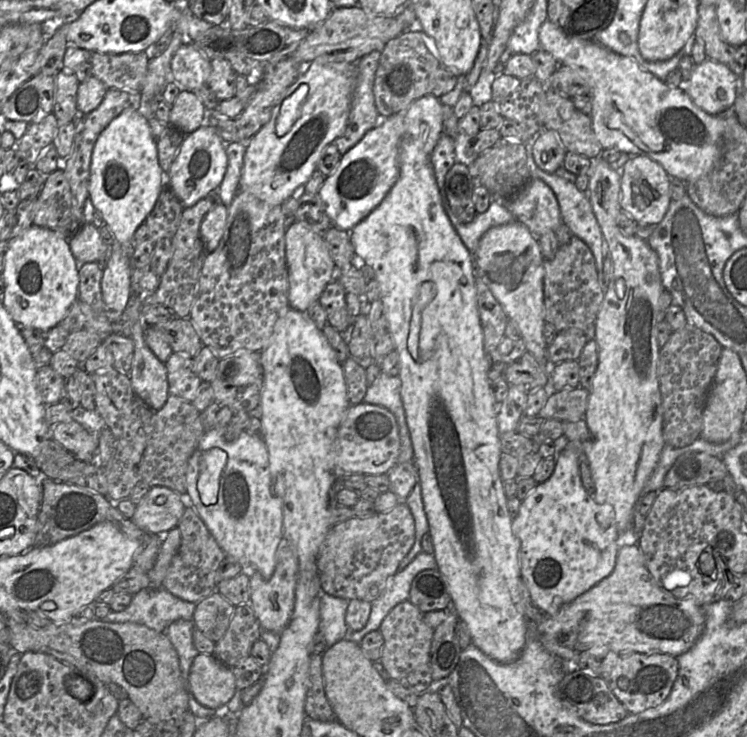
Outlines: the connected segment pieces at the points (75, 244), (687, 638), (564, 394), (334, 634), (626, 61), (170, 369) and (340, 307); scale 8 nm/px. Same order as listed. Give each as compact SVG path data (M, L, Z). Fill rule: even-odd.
M92 224L82 226L68 241L79 264L88 262L104 264L111 251L111 247L102 241L98 228Z
M638 544L624 545L619 549L614 570L607 578L561 608L556 615L544 615L536 631L548 651L572 665L583 657L602 660L609 652L662 652L678 657L703 634L703 606L693 599L677 598L664 591L649 572Z
M582 388L566 389L549 396L537 416L545 420L576 422L583 419L588 407L589 392Z
M321 593L319 633L324 636L327 648L348 633L345 621L348 603L346 599Z
M546 20L539 31L540 50L552 55L559 65L571 66L588 76L592 101L593 132L603 149L616 149L630 155L645 155L658 162L670 177L684 182L695 181L711 172L721 157L726 118L709 114L697 107L681 87L669 86L652 73L643 70L631 58L618 55L594 39L584 40L567 36L558 26Z
M173 352L164 364L169 394L192 402L201 384L201 379L194 372L193 358Z
M335 278L327 284L318 301L327 314L327 324L341 334L350 327L350 316L347 310L345 290Z

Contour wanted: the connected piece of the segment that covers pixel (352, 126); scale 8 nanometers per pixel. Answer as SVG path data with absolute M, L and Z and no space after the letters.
M378 50L372 51L357 62L357 75L346 129L331 143L341 155L353 148L382 119L375 106L373 94L380 54Z

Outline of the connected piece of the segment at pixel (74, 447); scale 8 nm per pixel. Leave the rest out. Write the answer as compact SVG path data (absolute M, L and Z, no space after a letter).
M75 420L56 424L51 437L80 461L91 462L97 454L98 441Z

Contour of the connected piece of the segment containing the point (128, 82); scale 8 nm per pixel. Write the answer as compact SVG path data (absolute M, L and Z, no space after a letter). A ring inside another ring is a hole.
M145 51L121 54L93 52L90 62L92 74L108 89L140 92L149 58Z

